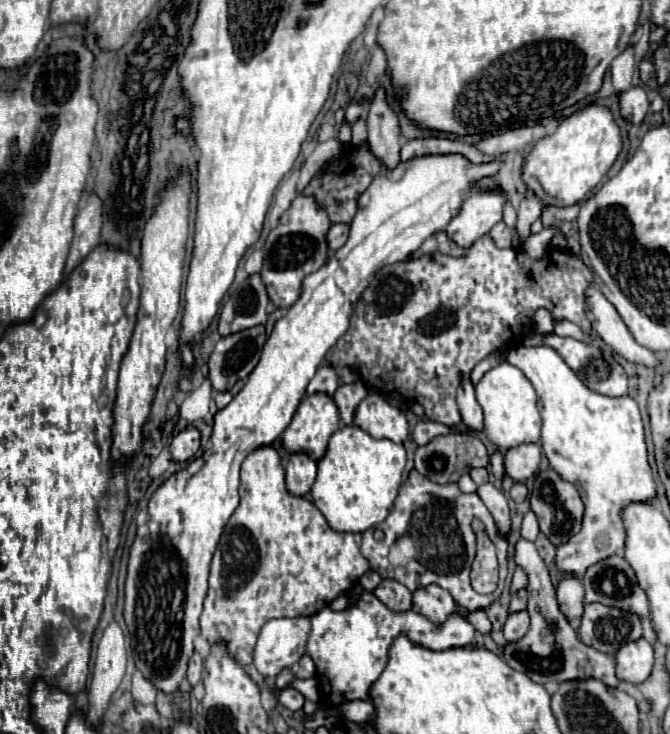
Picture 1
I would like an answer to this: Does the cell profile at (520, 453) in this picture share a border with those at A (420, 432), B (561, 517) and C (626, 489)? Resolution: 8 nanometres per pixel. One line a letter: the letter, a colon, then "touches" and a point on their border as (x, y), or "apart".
A: apart
B: touches (535, 472)
C: touches (542, 451)

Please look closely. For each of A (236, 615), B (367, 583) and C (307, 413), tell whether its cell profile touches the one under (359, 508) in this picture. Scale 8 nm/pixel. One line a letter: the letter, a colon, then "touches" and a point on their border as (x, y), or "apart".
A: touches (329, 524)
B: apart
C: touches (328, 441)

